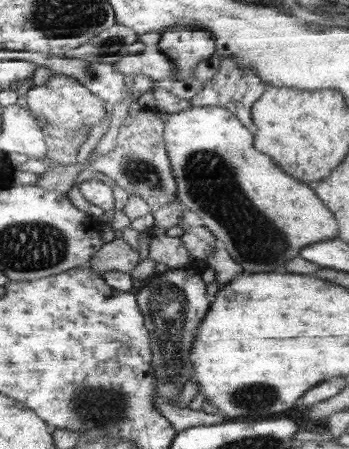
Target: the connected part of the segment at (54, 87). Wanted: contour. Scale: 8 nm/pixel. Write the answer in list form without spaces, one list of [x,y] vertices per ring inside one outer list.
[[[54,74],[42,85],[25,87],[28,108],[33,112],[45,131],[45,141],[49,146],[47,158],[67,165],[75,164],[79,147],[75,145],[75,134],[79,128],[89,124],[89,128],[105,119],[110,109],[105,107],[105,100],[97,97],[88,87],[73,77]]]

